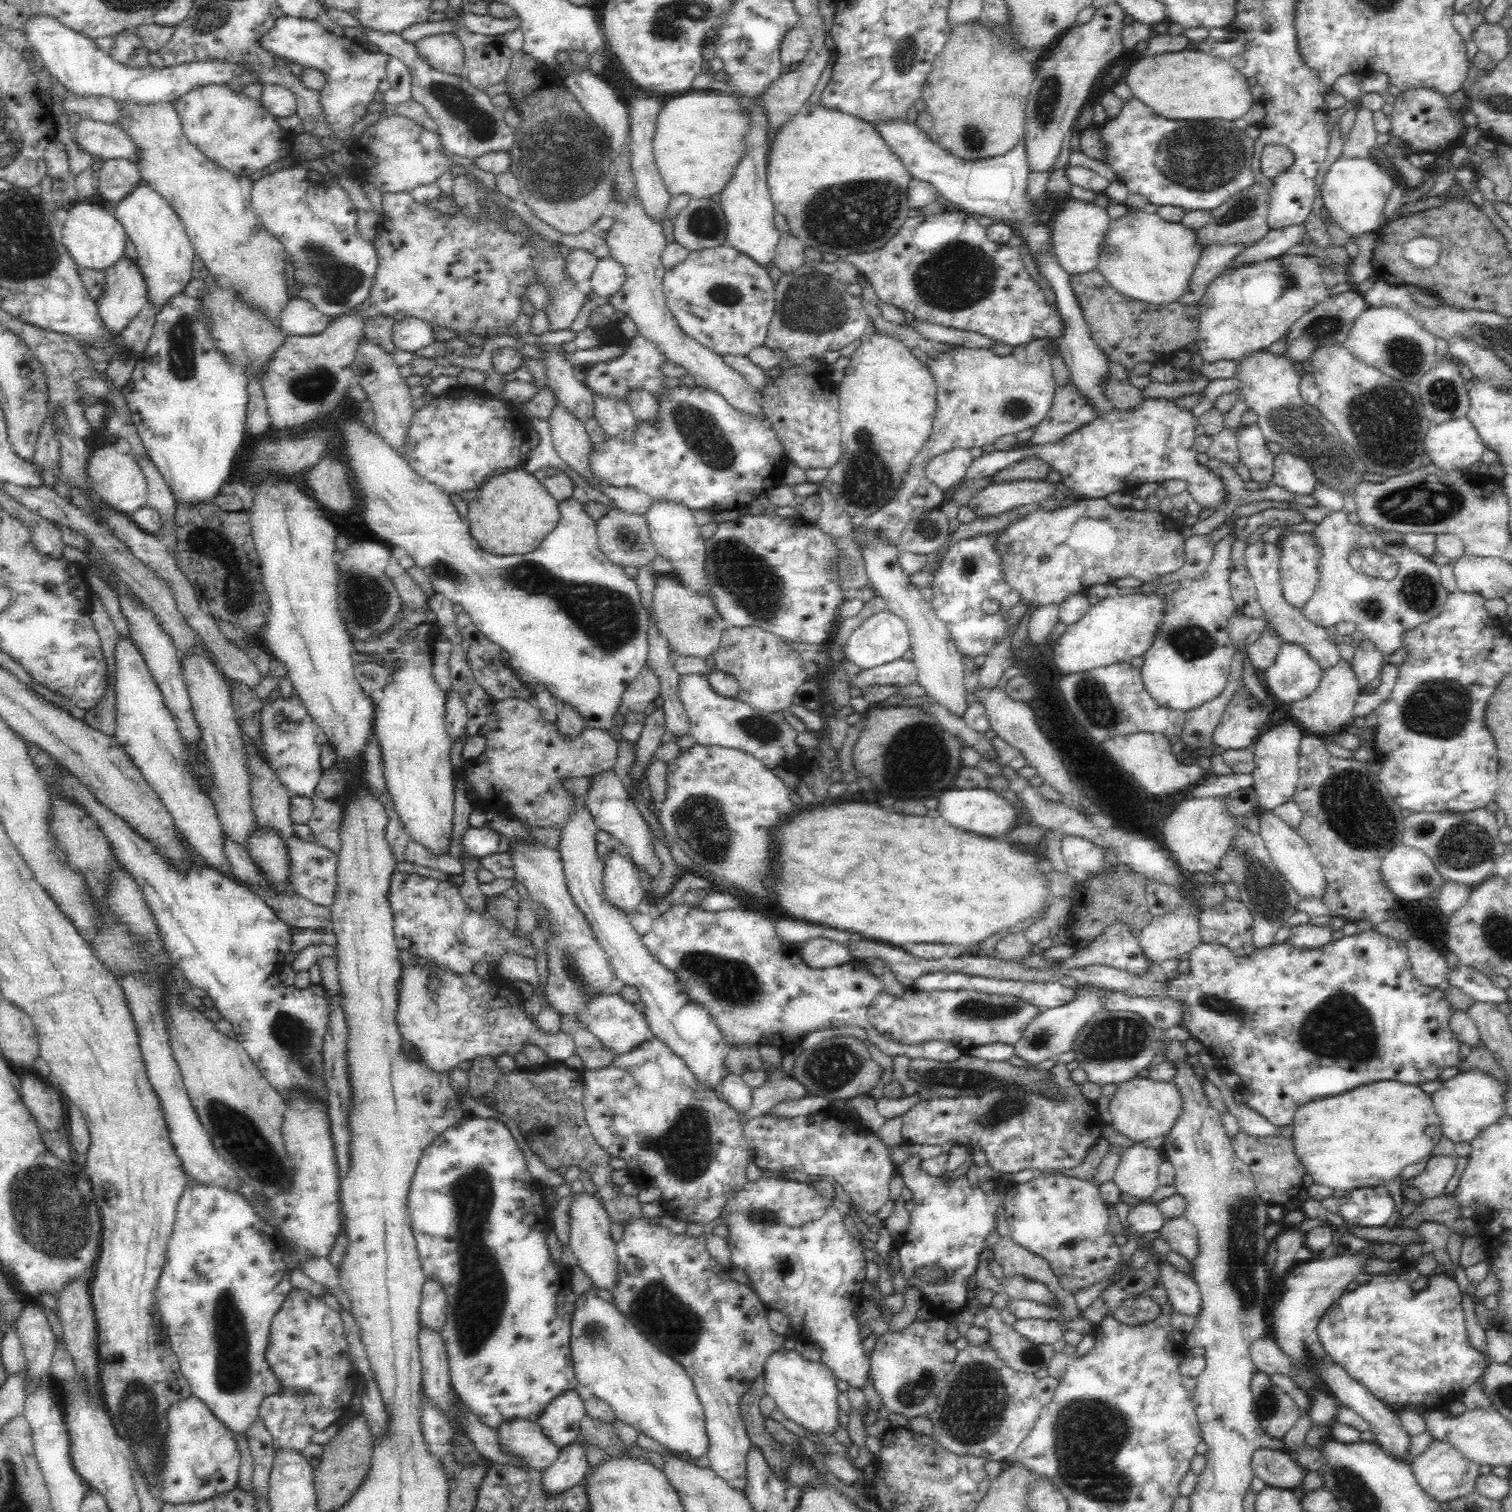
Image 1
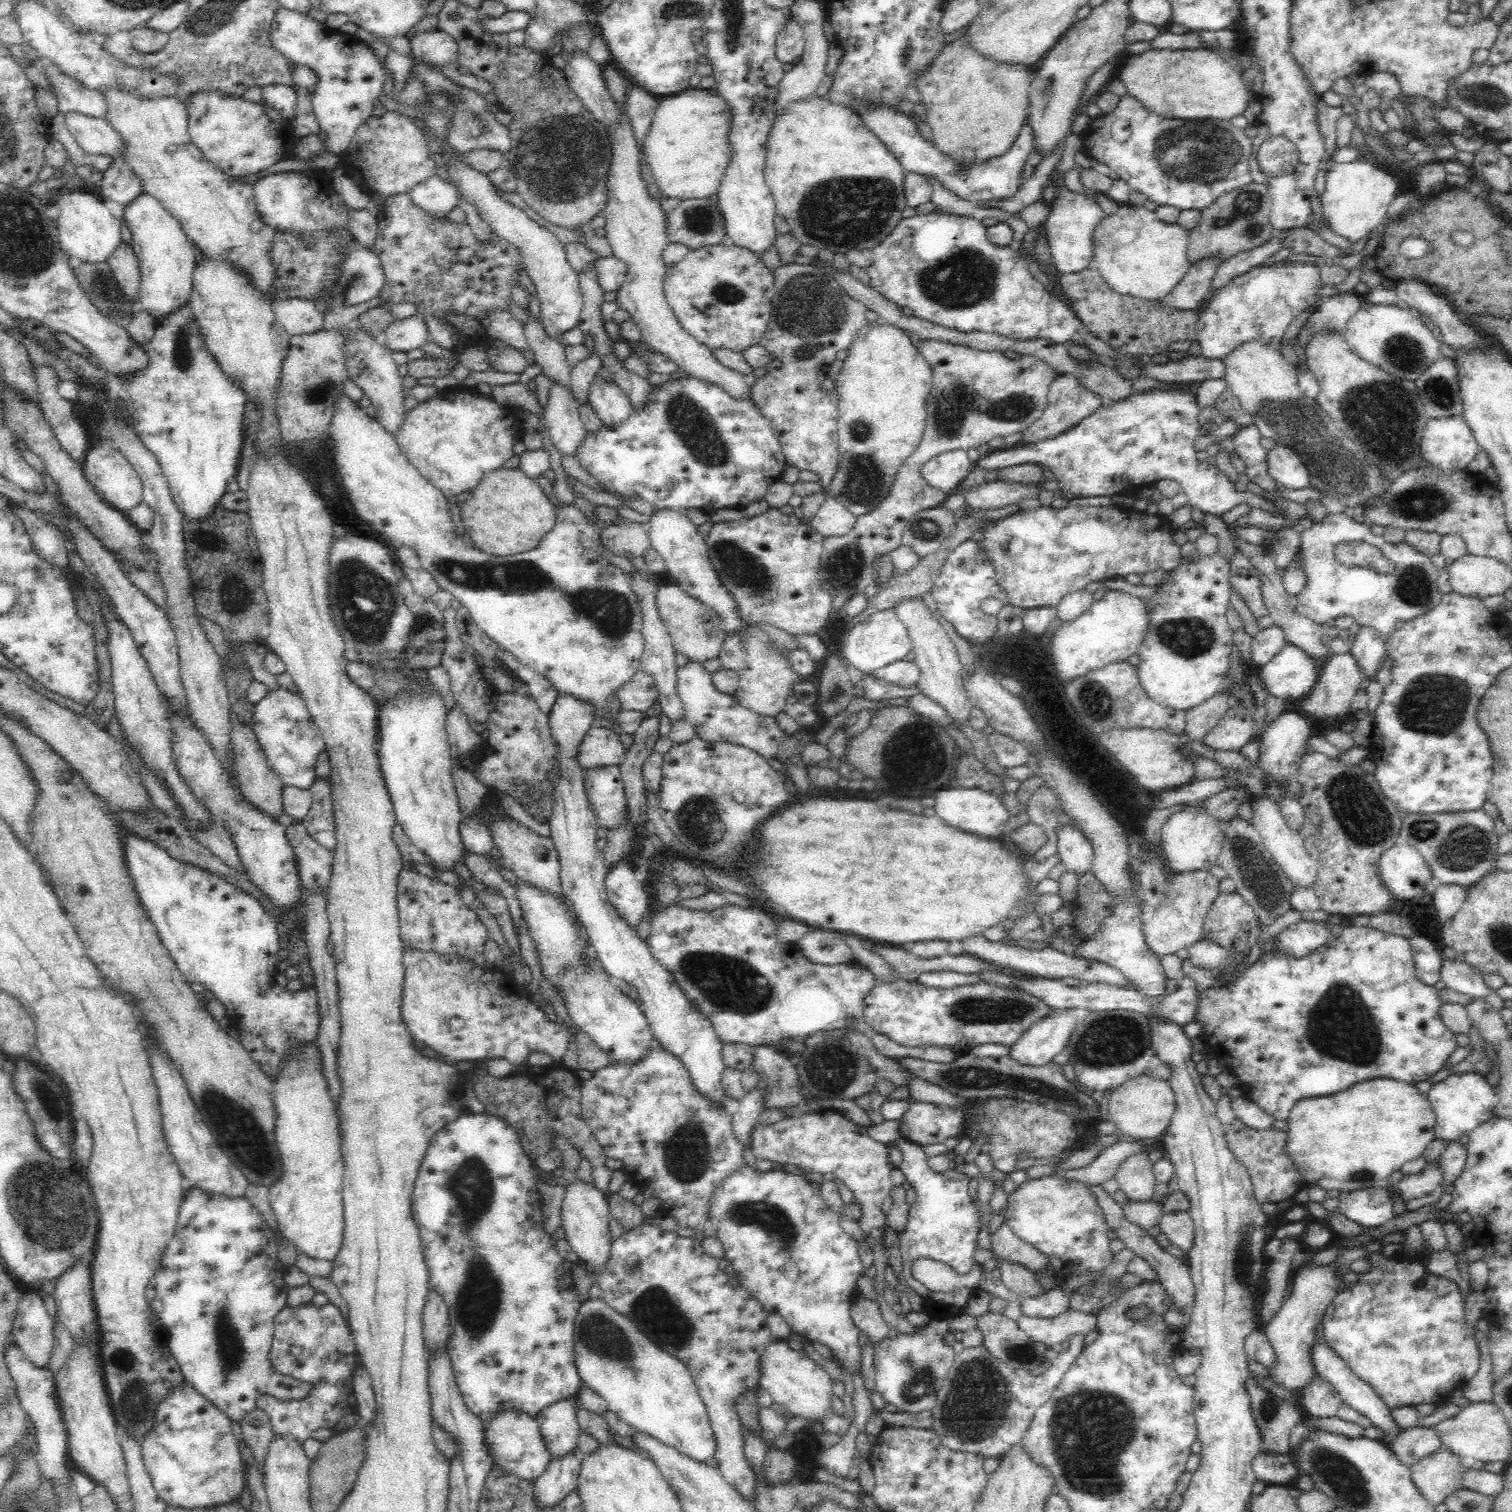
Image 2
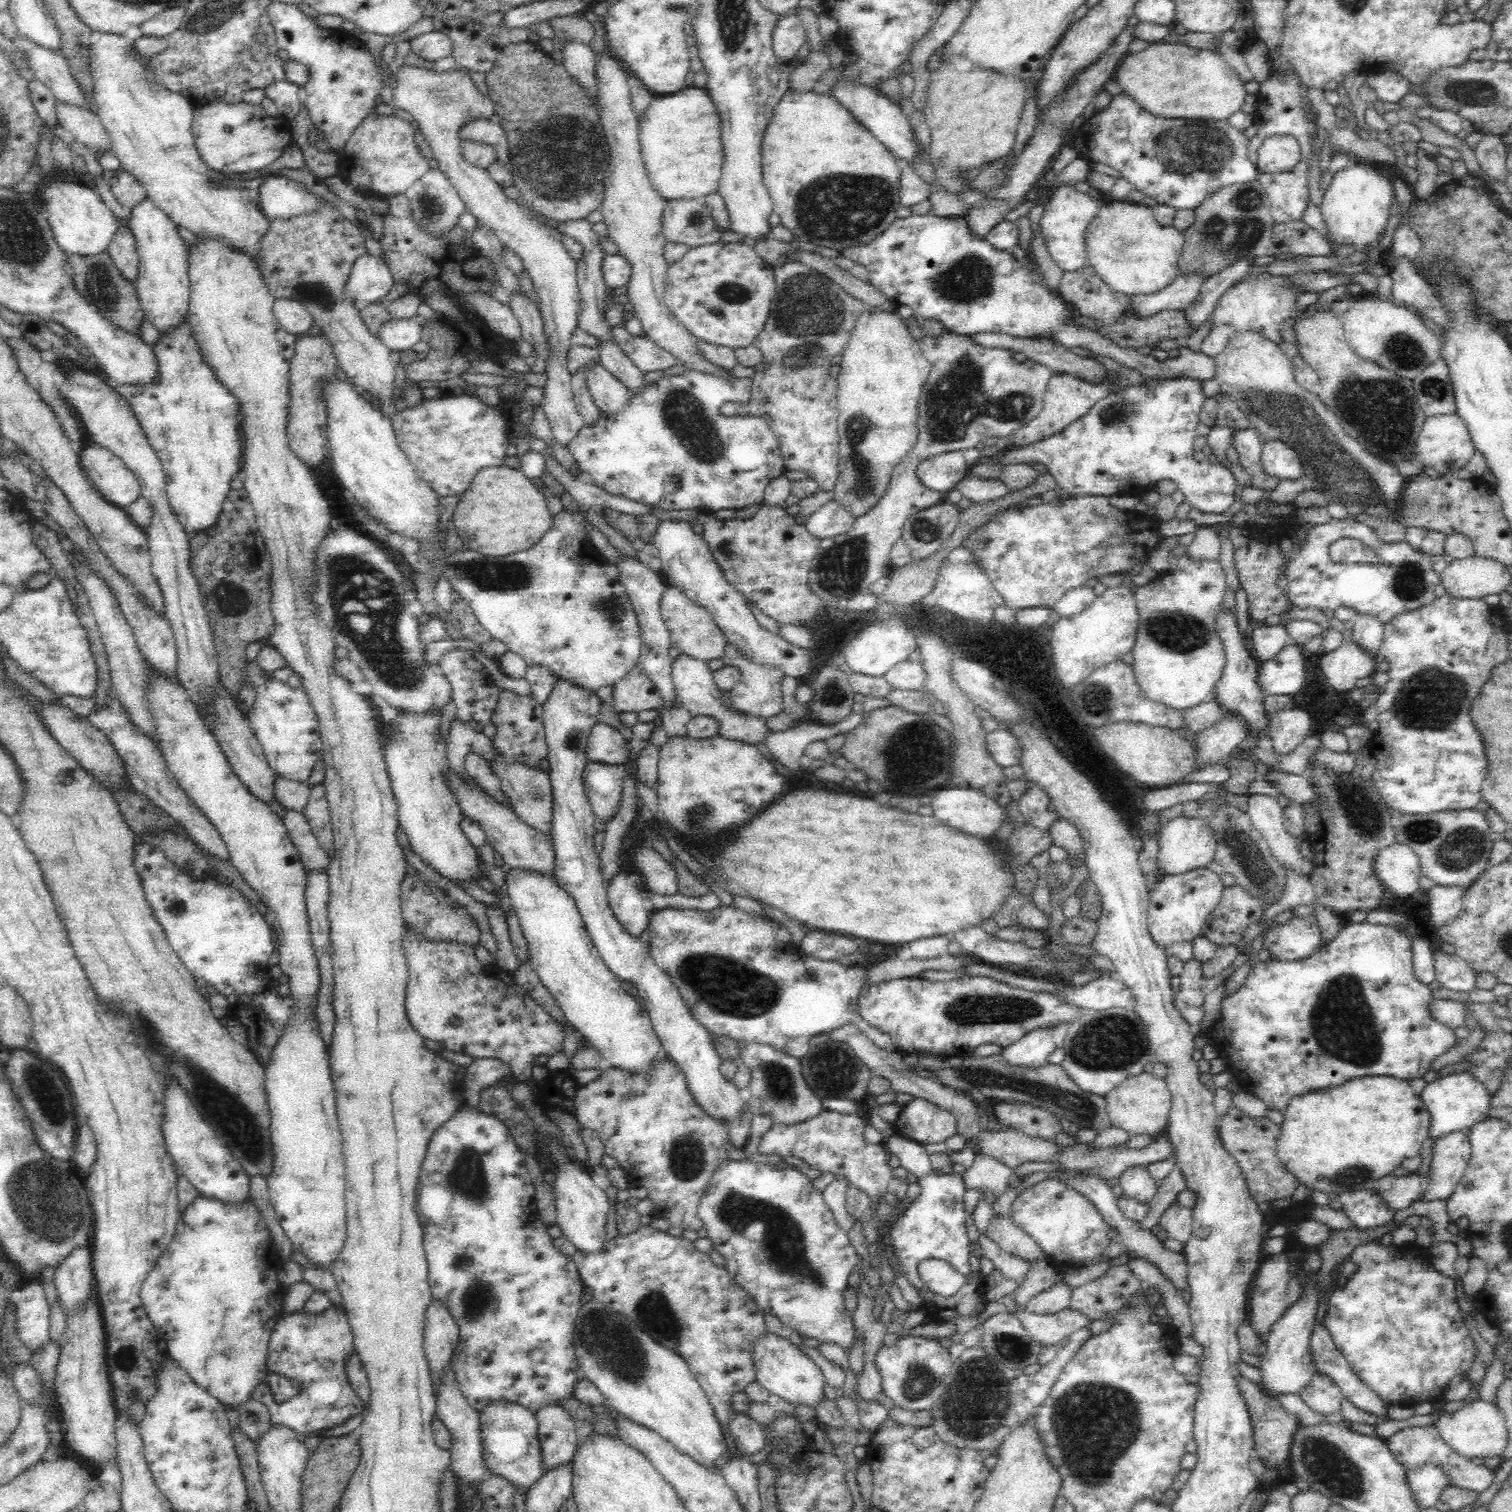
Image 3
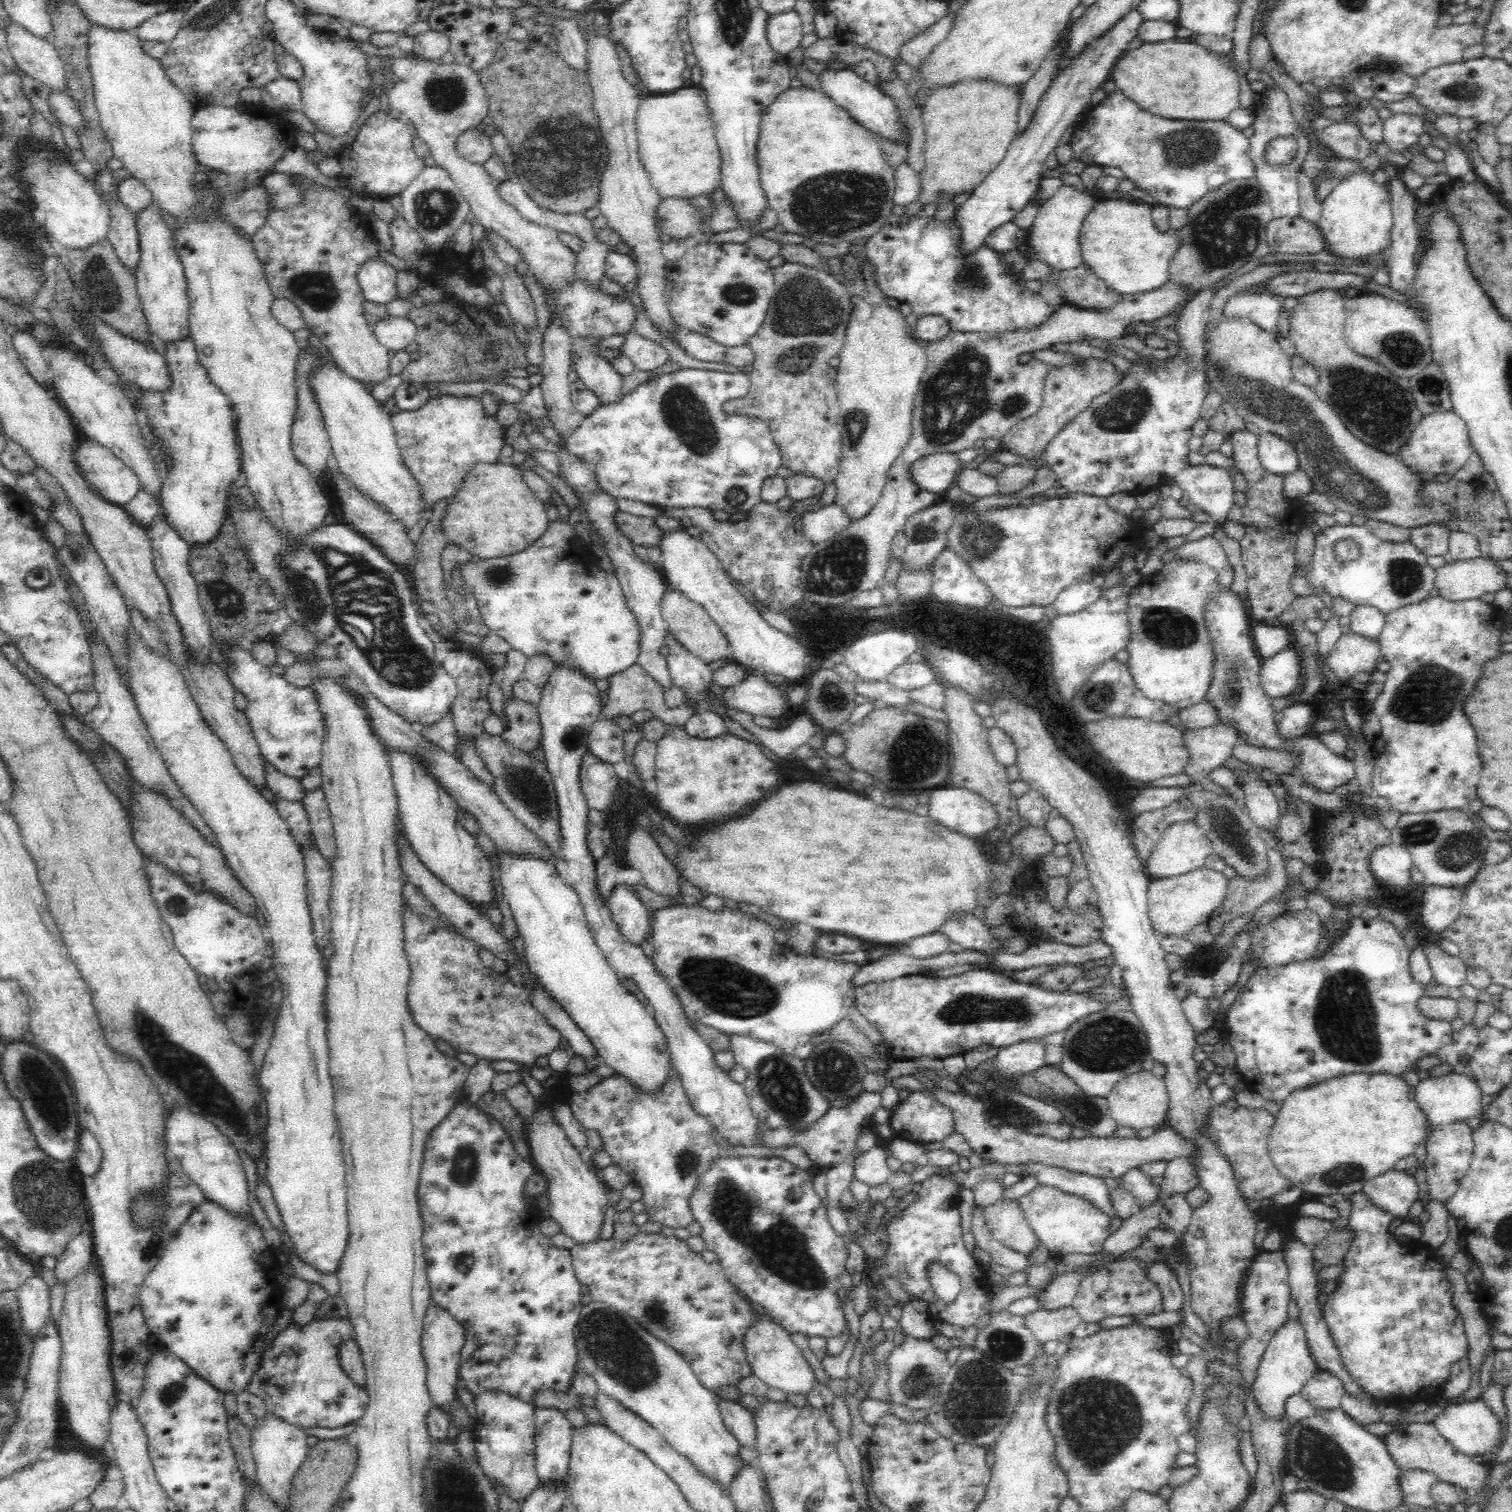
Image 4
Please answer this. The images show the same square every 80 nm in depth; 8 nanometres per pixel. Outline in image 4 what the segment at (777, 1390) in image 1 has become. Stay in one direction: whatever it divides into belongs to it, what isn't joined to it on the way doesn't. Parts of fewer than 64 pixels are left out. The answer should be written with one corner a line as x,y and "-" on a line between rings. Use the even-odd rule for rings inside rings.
758,1318
744,1336
744,1349
753,1375
766,1383
768,1388
777,1388
788,1396
800,1394
807,1397
812,1386
818,1382
802,1351
792,1342
789,1333
774,1320

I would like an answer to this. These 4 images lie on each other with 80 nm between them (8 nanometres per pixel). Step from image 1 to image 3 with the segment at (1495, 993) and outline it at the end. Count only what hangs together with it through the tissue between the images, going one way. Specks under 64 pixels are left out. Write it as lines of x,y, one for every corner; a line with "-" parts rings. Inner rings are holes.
1439,947
1434,952
1434,967
1436,980
1446,988
1455,991
1464,991
1470,994
1476,991
1476,971
1458,956
1444,954

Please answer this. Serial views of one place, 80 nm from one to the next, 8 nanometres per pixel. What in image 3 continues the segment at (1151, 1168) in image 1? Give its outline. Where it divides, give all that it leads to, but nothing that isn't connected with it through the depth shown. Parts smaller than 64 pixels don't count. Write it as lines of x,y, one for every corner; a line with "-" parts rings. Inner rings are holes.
1134,1164
1119,1176
1119,1184
1124,1194
1142,1203
1149,1203
1157,1193
1155,1181
1144,1164

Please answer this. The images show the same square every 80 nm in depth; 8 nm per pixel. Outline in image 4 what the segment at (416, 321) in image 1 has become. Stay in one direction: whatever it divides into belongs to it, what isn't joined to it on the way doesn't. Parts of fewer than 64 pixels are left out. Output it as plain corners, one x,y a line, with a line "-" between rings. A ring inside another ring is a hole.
388,316
372,324
373,334
388,351
405,350
416,338
416,325
408,317

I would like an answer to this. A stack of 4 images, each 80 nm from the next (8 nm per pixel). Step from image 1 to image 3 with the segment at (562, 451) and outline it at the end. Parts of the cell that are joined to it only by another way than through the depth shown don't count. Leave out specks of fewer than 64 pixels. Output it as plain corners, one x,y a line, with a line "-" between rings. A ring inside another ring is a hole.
404,64
399,67
398,86
394,86
394,94
391,96
392,106
398,110
398,113
410,118
415,125
420,128
420,132
428,141
435,159
439,162
439,169
444,172
446,178
454,185
460,198
464,201
465,207
477,218
477,222
483,224
486,228
495,232
503,246
512,249
518,257
522,259
525,272
532,280
532,284
539,298
538,308
543,320
543,329
545,340
550,347
550,360
546,366
546,376
548,382
543,388
544,398
541,401
542,409
550,423
550,430
556,443
567,447
577,434
585,427
582,416
578,413
575,399
573,398
573,388
571,387
571,373
568,372
568,352
571,349
571,334
577,327
577,318
581,304
581,294
577,285
577,264
576,260
568,254
566,247
562,242
562,235
530,217
515,200
509,198
503,193
503,188
490,178
486,169
472,166
466,162
461,153
461,142
458,139
458,130
462,128
464,122
472,118
490,118
495,113
493,100
490,97
484,97
470,80
470,76
462,70
454,72
434,72
428,68
412,68
411,65

